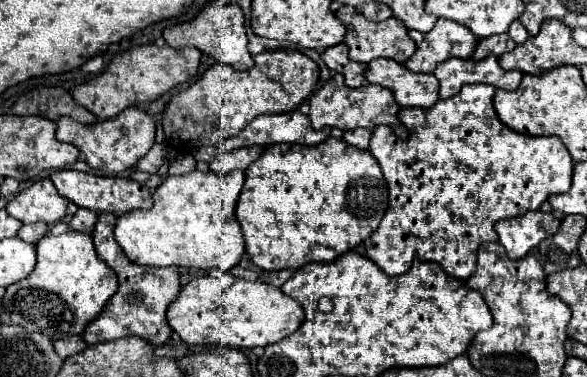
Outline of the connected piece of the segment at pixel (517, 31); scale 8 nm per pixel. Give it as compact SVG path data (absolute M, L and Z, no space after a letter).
M516 19L512 25L510 25L510 29L508 29L508 35L516 41L516 43L524 43L526 39L528 39L528 31L526 31L526 27Z

